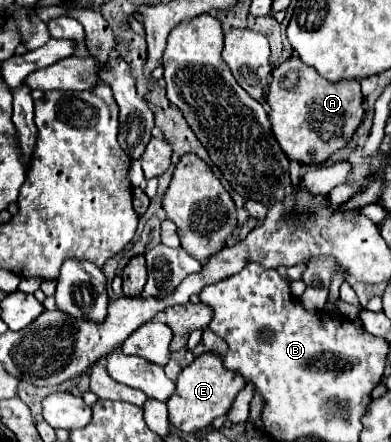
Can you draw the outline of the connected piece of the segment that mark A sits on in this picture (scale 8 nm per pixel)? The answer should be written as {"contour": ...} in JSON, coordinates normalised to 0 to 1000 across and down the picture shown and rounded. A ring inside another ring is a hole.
{"contour":[[[737,131],[701,158],[680,226],[696,244],[685,267],[711,326],[742,362],[762,362],[767,371],[834,367],[859,339],[880,335],[900,317],[931,267],[931,217],[916,181],[839,186],[767,131]]]}

